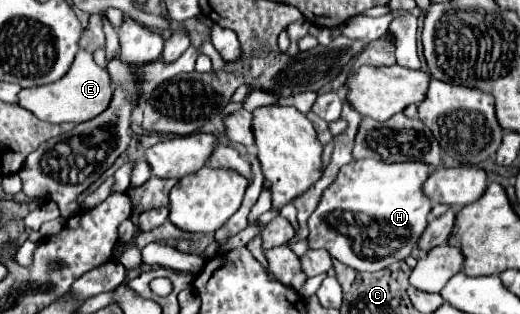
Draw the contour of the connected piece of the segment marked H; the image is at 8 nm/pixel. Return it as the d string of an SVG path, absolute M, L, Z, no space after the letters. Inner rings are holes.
M359 159L343 165L333 185L323 193L321 203L309 217L311 249L327 249L333 259L357 271L381 271L391 263L405 259L417 245L427 227L431 201L423 193L423 183L431 175L427 163L383 163L375 159ZM345 215L369 215L369 233L339 233L337 223Z

